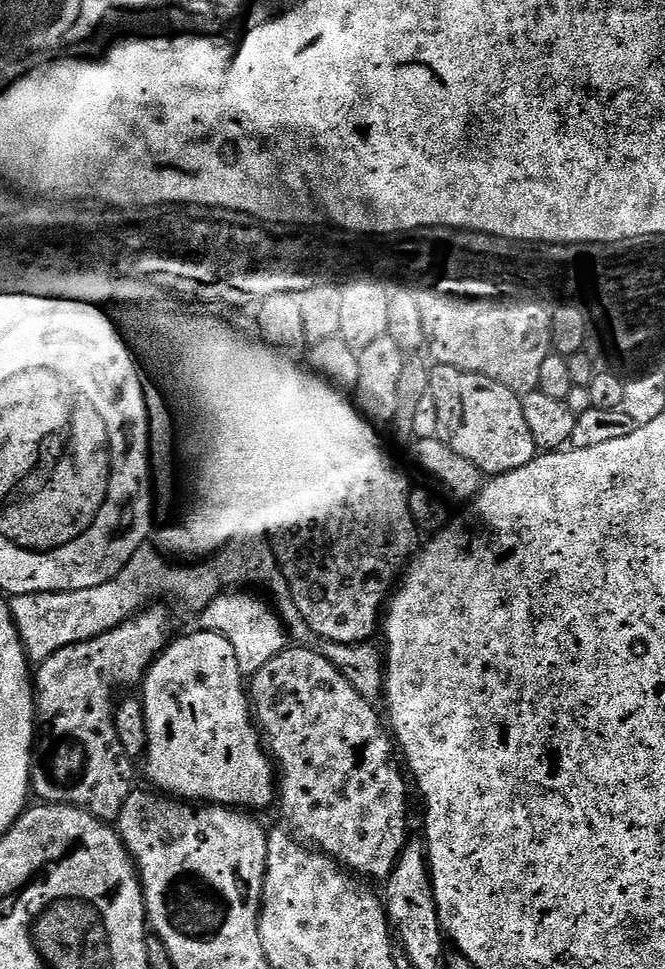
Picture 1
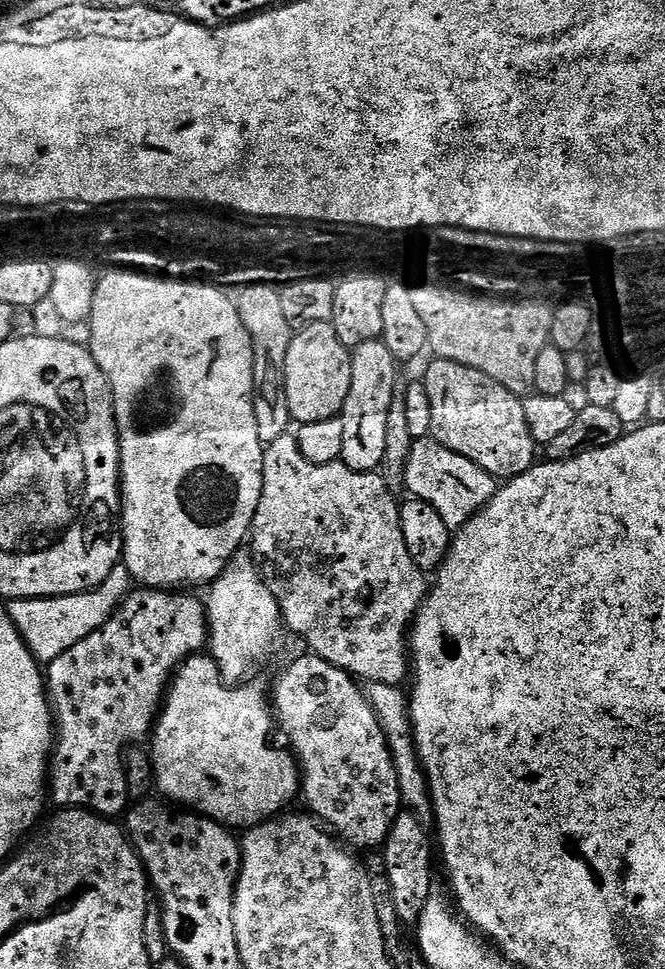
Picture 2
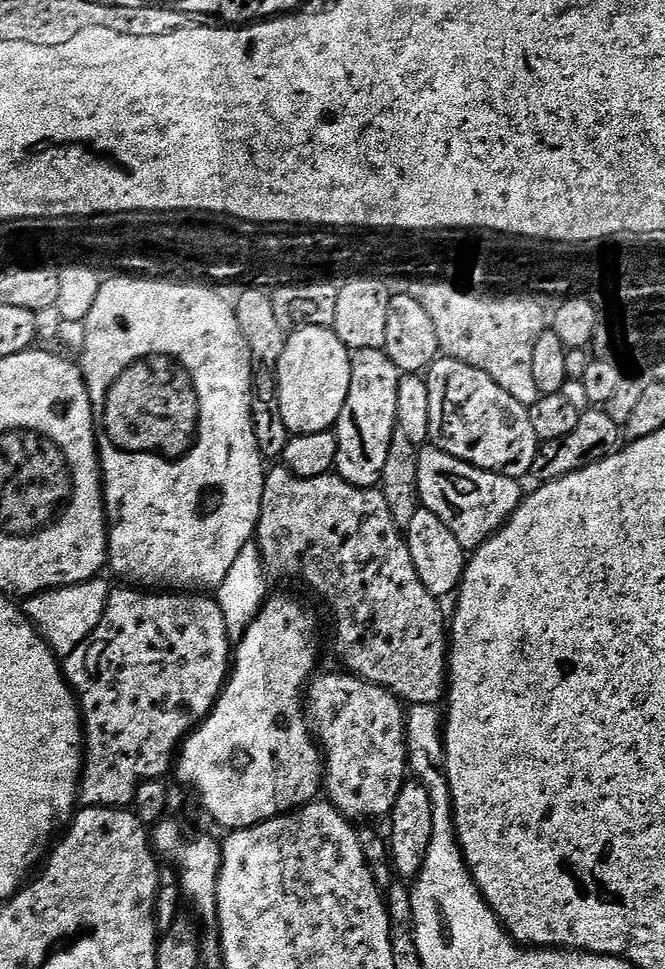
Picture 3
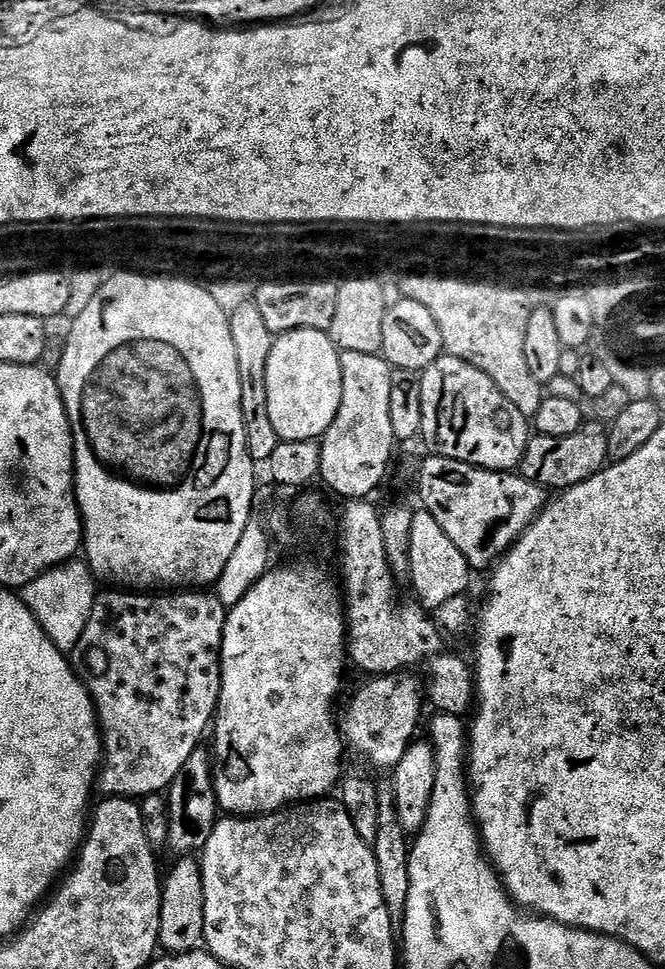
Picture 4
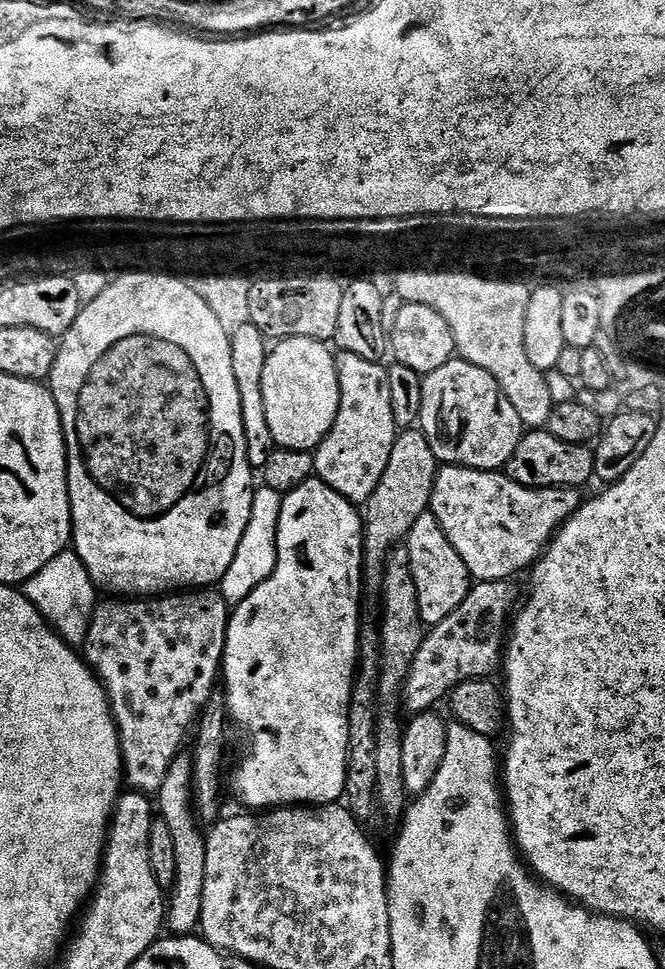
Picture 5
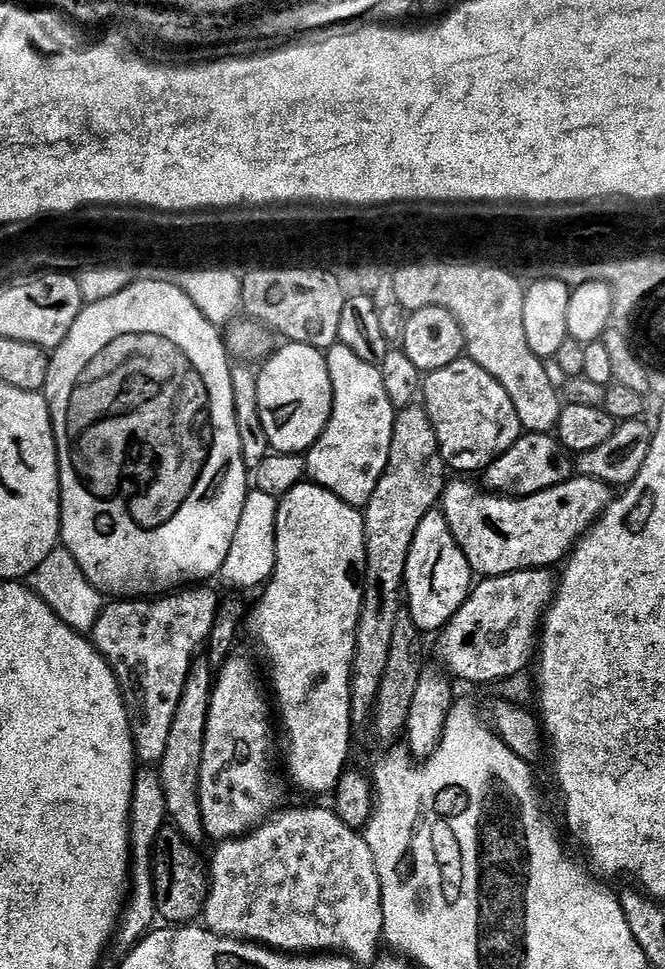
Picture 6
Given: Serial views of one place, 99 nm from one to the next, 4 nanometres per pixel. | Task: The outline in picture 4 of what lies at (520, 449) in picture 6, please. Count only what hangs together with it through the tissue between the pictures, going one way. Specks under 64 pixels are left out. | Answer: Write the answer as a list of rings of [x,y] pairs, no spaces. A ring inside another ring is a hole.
[[[586,422],[580,427],[578,434],[570,434],[567,438],[550,438],[536,434],[529,439],[518,472],[524,479],[534,482],[542,489],[567,490],[601,472],[609,463],[609,450],[608,428],[600,422]]]

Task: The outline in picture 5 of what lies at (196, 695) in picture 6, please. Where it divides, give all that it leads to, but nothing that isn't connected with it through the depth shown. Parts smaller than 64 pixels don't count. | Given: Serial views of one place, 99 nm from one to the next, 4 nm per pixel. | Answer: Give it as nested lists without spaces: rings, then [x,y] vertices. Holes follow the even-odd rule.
[[[181,752],[170,764],[169,773],[156,793],[159,817],[166,822],[174,843],[175,882],[166,904],[166,926],[173,935],[191,935],[200,924],[202,891],[206,878],[207,837],[199,824],[193,807],[193,755]]]

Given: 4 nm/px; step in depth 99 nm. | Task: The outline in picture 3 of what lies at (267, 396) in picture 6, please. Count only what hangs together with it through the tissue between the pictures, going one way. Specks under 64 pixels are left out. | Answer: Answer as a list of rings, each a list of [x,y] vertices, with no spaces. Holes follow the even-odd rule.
[[[322,326],[297,328],[285,339],[282,358],[276,367],[276,401],[282,414],[282,422],[286,422],[289,433],[301,436],[335,429],[342,414],[342,406],[346,406],[346,394],[350,394],[351,365],[352,352],[331,328]]]

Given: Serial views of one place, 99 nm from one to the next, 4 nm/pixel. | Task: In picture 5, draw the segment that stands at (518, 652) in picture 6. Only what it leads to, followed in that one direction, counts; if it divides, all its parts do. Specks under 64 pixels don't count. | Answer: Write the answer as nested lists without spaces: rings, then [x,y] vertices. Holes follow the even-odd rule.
[[[507,580],[473,583],[466,598],[462,598],[462,606],[458,606],[458,610],[442,622],[431,625],[405,680],[402,704],[405,709],[409,708],[409,713],[419,714],[435,709],[435,704],[443,696],[445,699],[457,685],[466,680],[491,677],[491,672],[501,667],[506,633],[514,612],[512,586]]]

